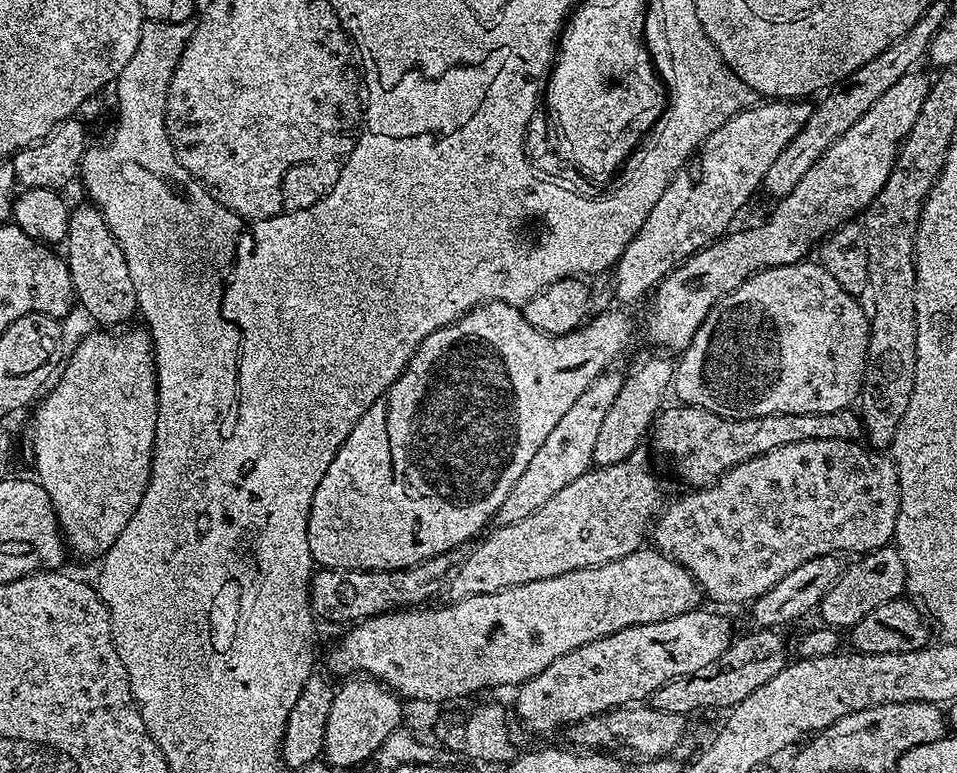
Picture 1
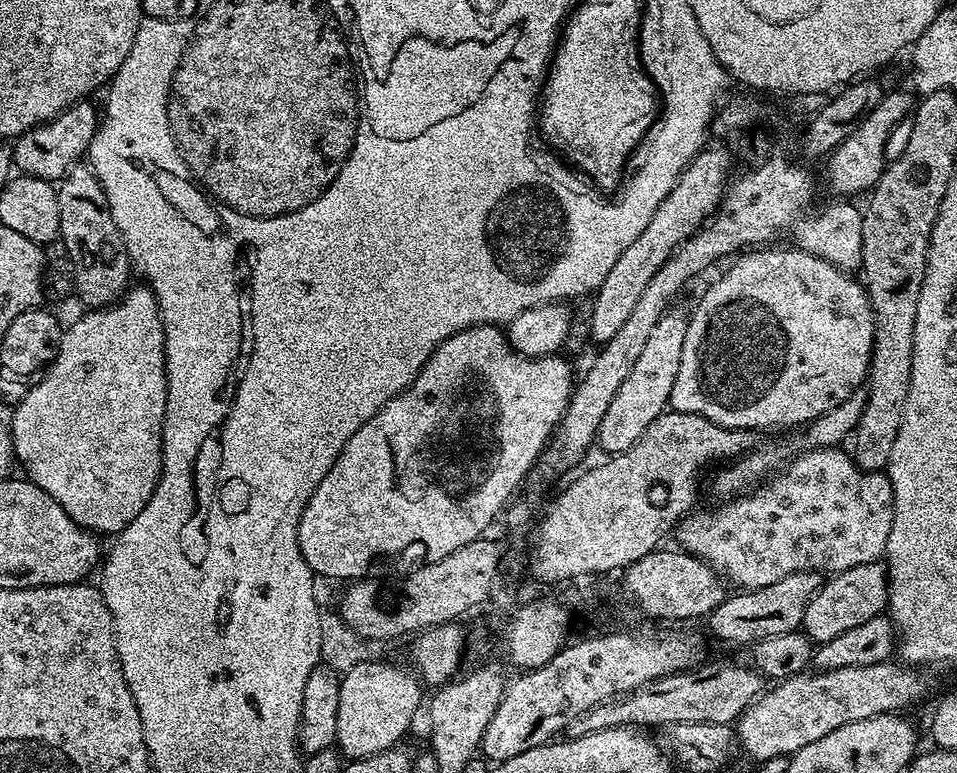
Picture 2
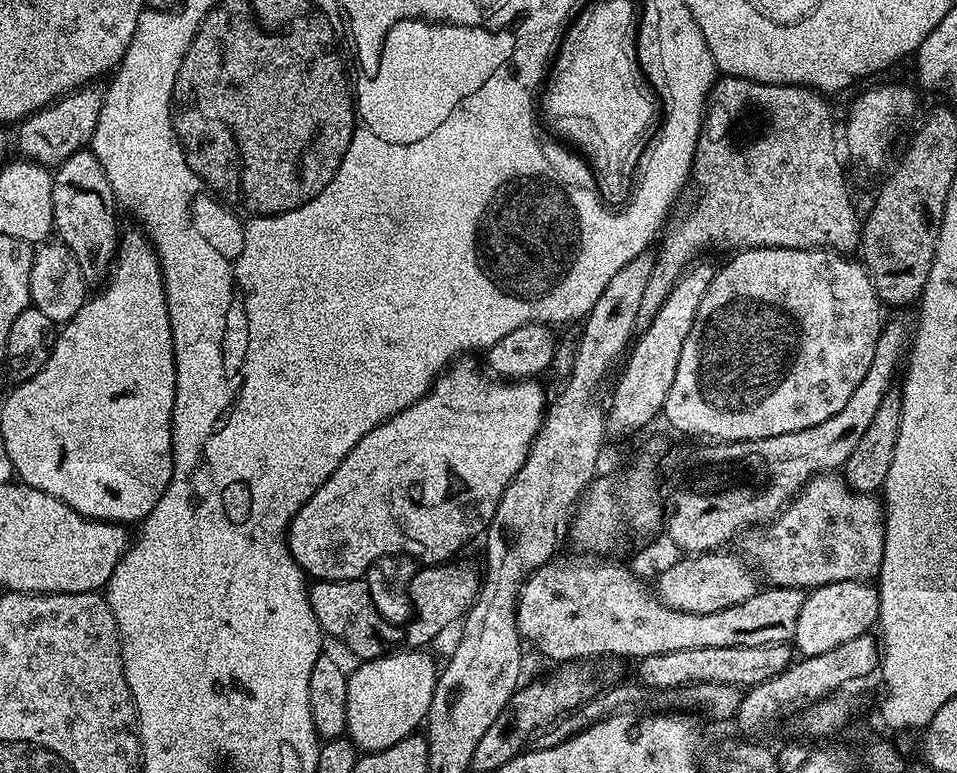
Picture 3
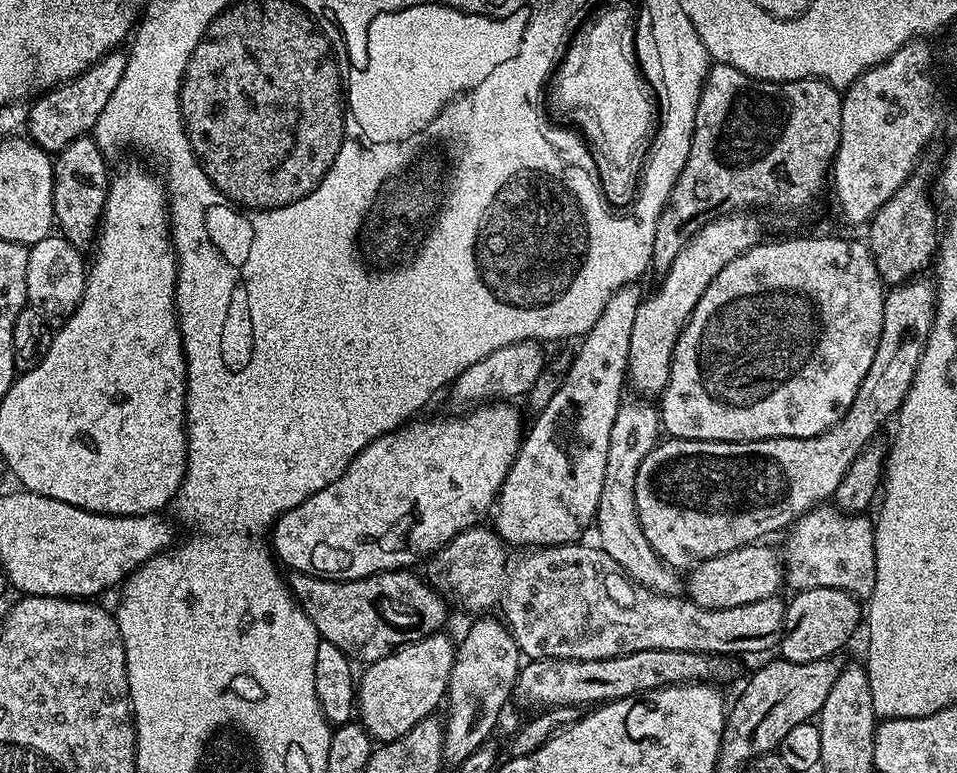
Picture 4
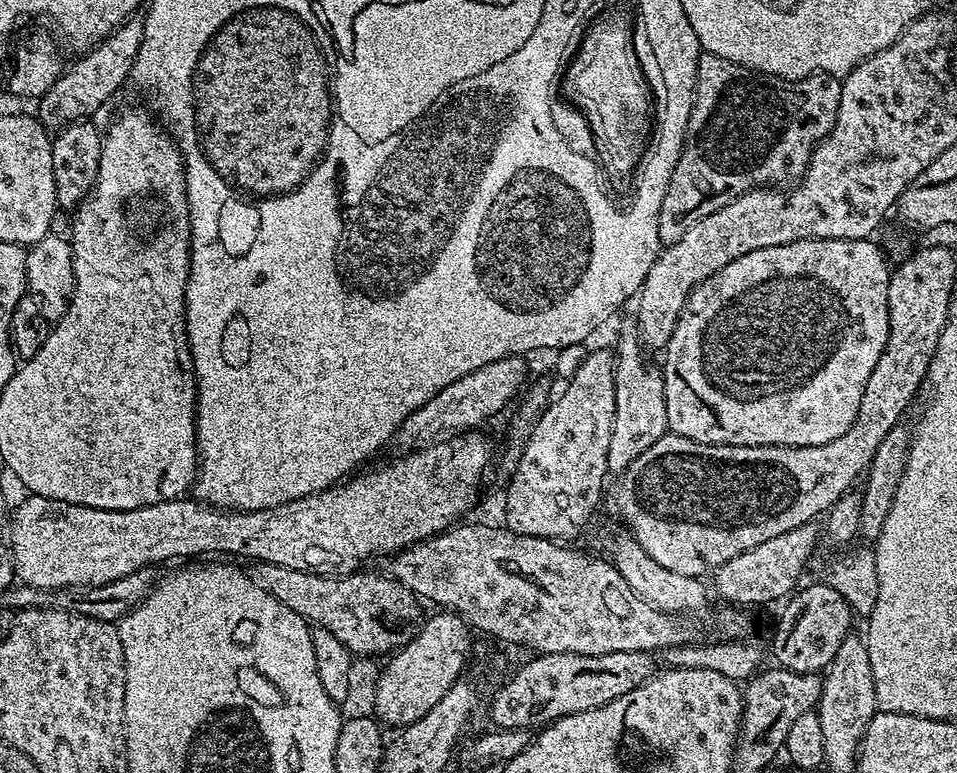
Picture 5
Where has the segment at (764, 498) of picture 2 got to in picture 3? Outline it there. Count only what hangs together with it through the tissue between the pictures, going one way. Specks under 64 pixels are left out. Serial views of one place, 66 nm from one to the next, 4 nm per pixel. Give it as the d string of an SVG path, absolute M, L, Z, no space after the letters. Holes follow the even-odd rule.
M821 472L820 475L812 477L812 479L789 500L779 519L775 522L767 522L745 531L742 536L742 541L743 540L744 548L748 551L749 557L747 556L747 559L750 561L751 567L755 569L763 579L765 576L765 578L768 579L765 581L767 581L769 585L777 588L802 588L811 590L813 588L820 588L823 584L829 584L830 582L846 582L847 580L872 578L879 573L882 554L884 553L884 506L875 495L867 492L855 492L854 489L844 481L843 475L833 474L832 472Z

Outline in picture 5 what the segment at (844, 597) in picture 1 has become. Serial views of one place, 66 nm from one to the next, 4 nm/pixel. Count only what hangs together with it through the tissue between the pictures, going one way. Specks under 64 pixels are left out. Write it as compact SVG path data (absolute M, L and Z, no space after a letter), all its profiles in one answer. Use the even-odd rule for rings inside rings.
M831 583L812 584L809 588L803 588L783 605L784 613L781 614L780 621L776 624L776 633L772 636L770 656L771 659L772 656L776 659L773 661L779 667L789 668L791 672L820 674L838 654L838 646L842 646L842 642L853 631L854 613L846 598L842 598L842 594L838 594Z

